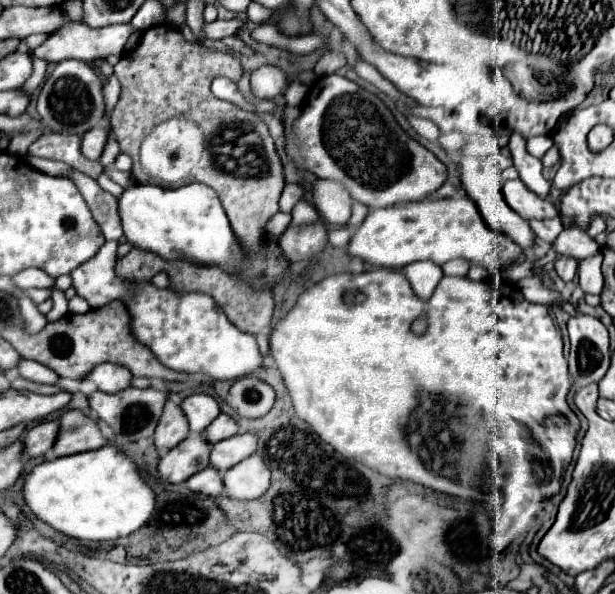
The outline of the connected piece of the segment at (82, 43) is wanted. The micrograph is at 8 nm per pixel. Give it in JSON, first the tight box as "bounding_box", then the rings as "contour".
{"bounding_box":[32,21,134,63],"contour":[[[68,21],[66,27],[62,31],[54,31],[46,43],[42,43],[40,47],[36,47],[32,53],[48,63],[60,63],[62,59],[80,59],[80,61],[94,61],[96,57],[108,57],[108,55],[122,55],[124,53],[124,45],[128,41],[128,37],[134,33],[134,27],[128,25],[110,25],[110,27],[102,27],[102,29],[92,29],[86,27],[84,23],[74,23]]]}

